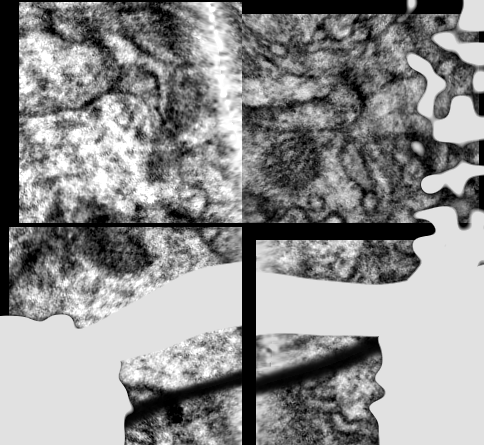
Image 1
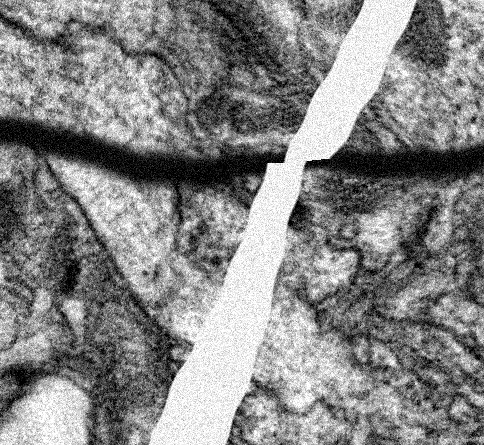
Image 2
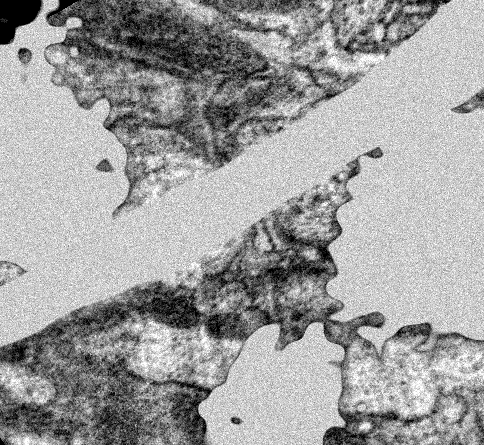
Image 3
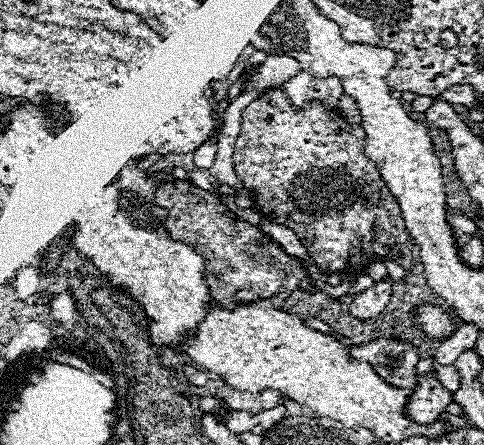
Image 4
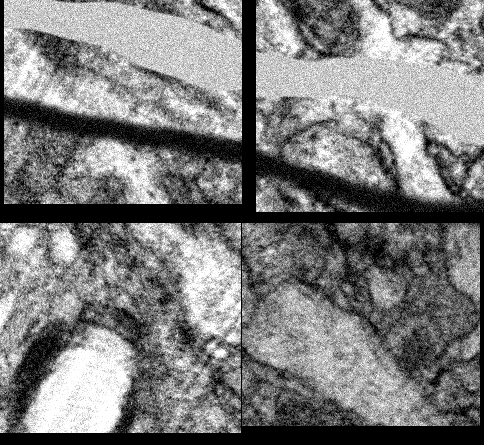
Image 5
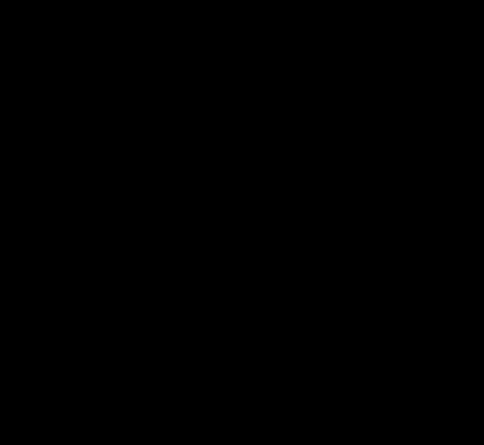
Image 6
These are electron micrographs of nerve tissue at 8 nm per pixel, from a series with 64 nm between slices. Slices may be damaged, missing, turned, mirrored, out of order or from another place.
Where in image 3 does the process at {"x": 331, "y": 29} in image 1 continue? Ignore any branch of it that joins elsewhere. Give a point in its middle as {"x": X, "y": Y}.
{"x": 376, "y": 33}

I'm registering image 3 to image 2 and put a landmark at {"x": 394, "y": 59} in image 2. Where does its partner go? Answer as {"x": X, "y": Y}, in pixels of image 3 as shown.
{"x": 272, "y": 13}

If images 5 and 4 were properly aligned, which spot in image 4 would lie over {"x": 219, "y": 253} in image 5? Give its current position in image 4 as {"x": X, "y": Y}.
{"x": 180, "y": 254}

